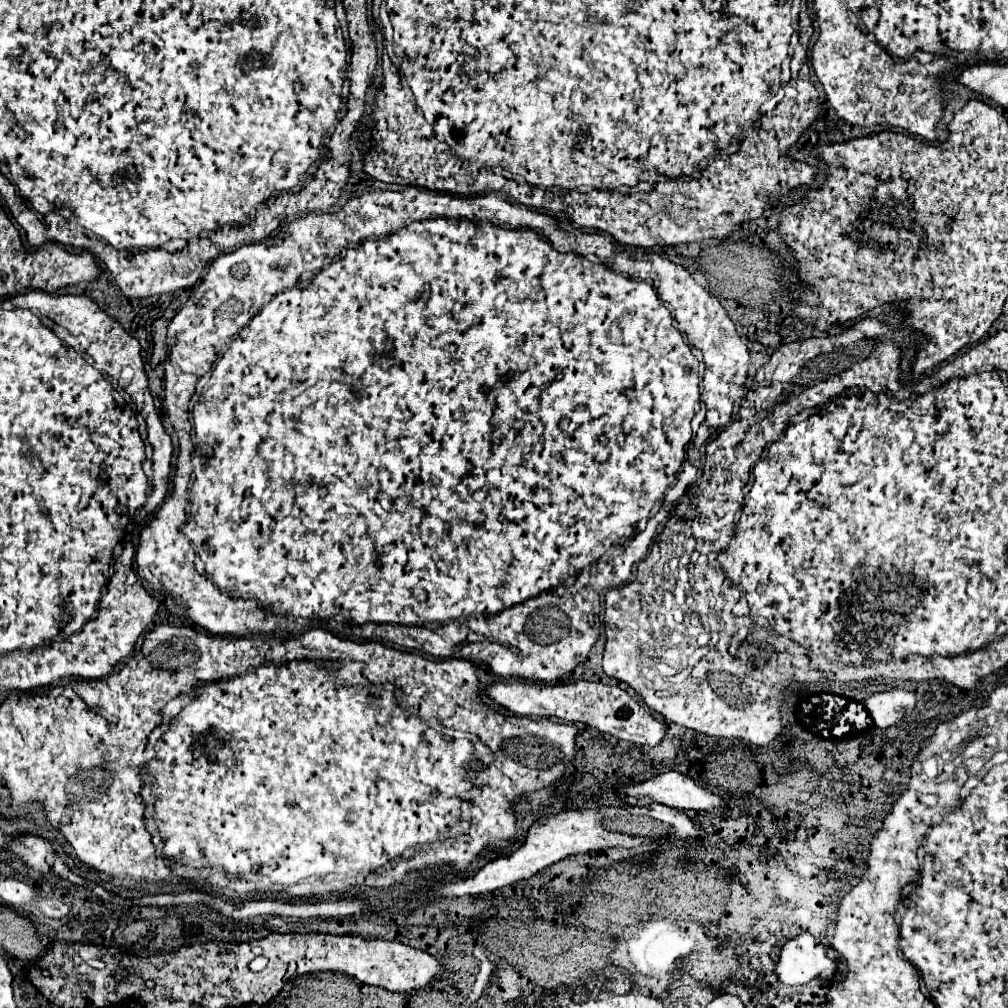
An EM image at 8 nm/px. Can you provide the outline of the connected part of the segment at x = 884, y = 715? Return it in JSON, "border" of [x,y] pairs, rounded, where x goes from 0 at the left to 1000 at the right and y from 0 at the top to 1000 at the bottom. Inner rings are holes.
{"border":[[[884,684],[884,686],[864,688],[854,697],[862,707],[862,711],[866,713],[866,717],[878,723],[894,715],[898,707],[902,707],[908,701],[908,689],[902,686]]]}

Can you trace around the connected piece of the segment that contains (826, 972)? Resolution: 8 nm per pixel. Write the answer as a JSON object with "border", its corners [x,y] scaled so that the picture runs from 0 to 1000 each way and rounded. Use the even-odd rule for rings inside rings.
{"border":[[[793,926],[775,939],[769,965],[779,977],[797,977],[811,969],[820,973],[828,967],[820,941],[811,938],[803,926]]]}

